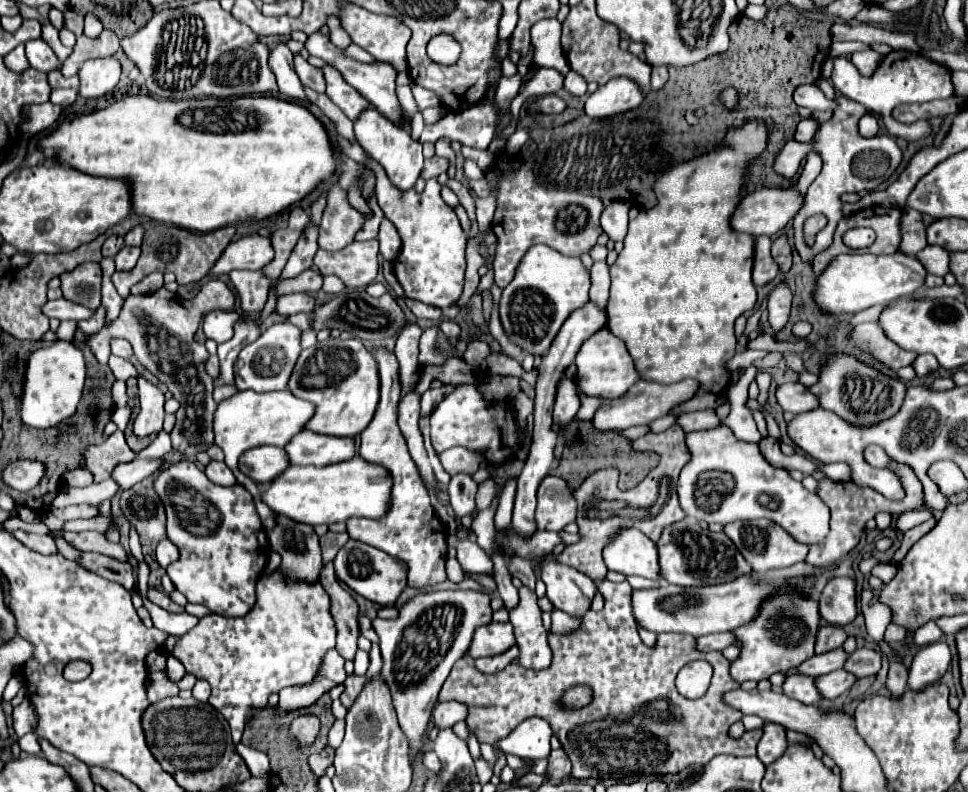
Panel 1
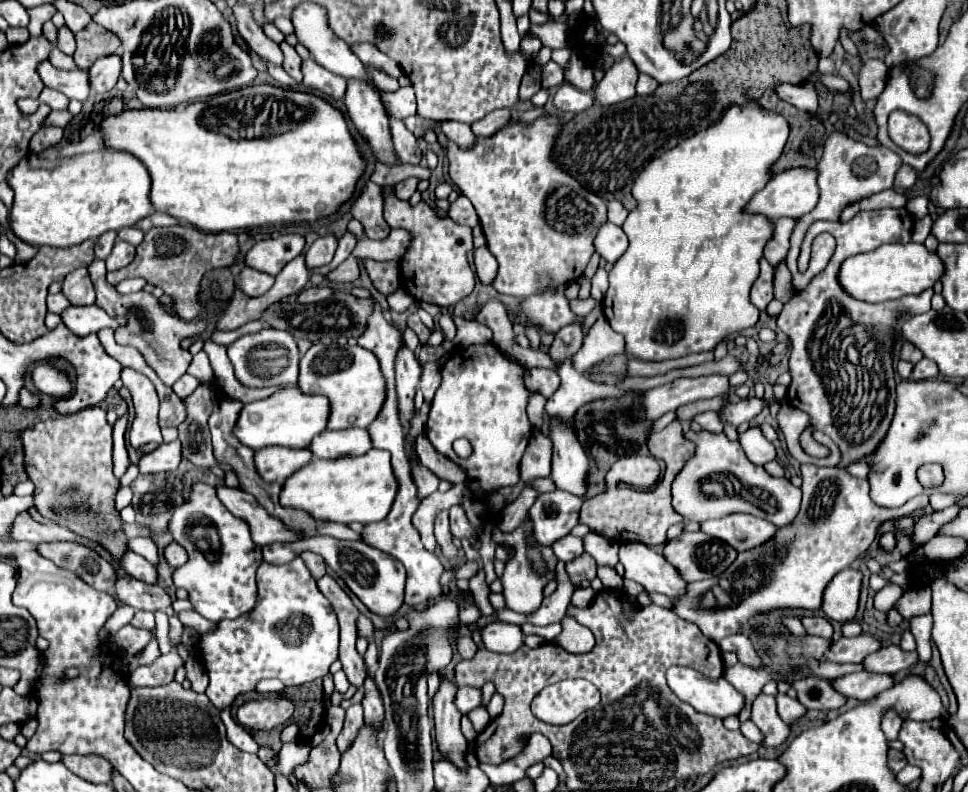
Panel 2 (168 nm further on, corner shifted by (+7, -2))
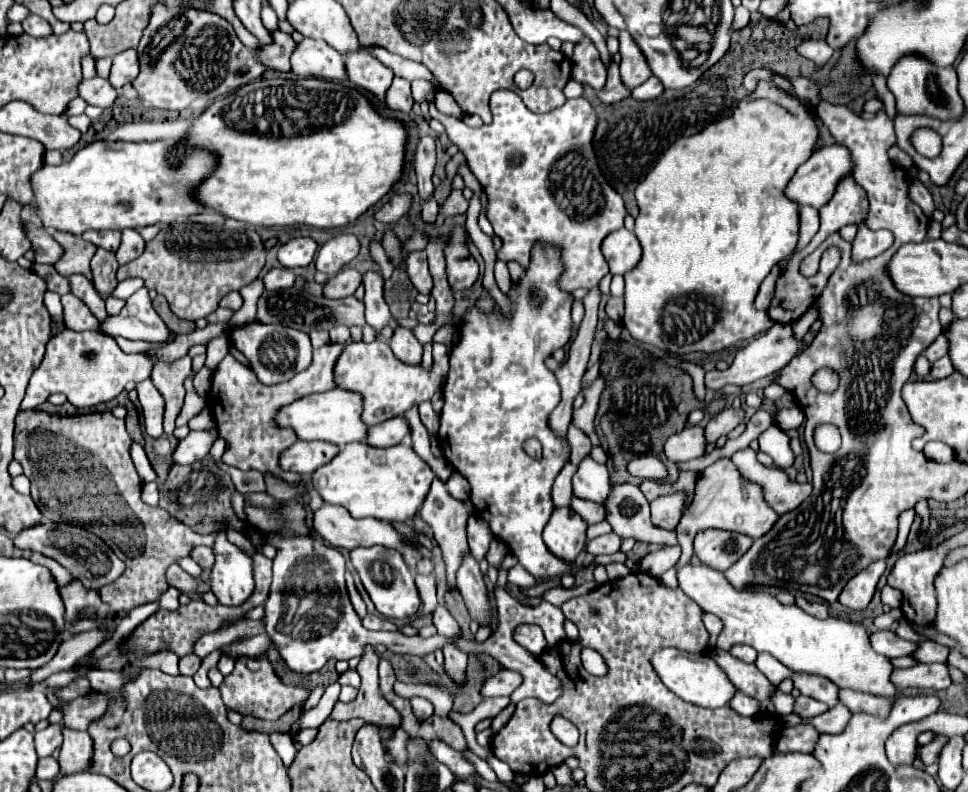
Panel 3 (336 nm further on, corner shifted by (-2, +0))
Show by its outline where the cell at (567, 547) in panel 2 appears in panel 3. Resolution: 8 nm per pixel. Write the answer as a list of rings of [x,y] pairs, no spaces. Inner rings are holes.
[[[609,533],[609,535],[601,535],[601,537],[593,539],[593,541],[589,541],[587,551],[591,555],[603,555],[603,553],[611,555],[611,553],[617,553],[621,549],[621,543],[623,543],[621,537],[617,537],[615,533]]]

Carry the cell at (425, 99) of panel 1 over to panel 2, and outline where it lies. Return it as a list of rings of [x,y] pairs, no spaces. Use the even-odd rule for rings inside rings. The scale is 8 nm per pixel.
[[[402,87],[396,93],[382,91],[382,99],[384,99],[388,111],[398,119],[416,115],[416,95],[414,95],[412,87]]]

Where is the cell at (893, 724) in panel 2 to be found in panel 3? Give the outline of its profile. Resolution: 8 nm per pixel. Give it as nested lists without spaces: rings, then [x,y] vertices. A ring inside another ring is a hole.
[[[925,719],[921,723],[907,723],[897,727],[885,743],[889,761],[893,761],[893,765],[913,765],[917,759],[917,735],[925,729],[931,729]]]

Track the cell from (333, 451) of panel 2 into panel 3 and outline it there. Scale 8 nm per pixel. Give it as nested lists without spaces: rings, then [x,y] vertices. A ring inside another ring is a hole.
[[[393,417],[389,421],[383,421],[381,425],[369,427],[367,443],[375,447],[393,447],[393,445],[399,445],[403,439],[407,439],[409,433],[411,429],[405,417]]]

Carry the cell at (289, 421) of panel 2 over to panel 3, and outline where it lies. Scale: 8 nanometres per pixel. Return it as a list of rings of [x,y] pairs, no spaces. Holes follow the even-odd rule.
[[[331,389],[315,395],[301,397],[299,401],[293,401],[291,405],[283,407],[277,413],[277,423],[285,427],[293,427],[299,439],[305,441],[329,441],[339,447],[353,443],[353,441],[365,441],[367,439],[367,425],[361,419],[361,395],[345,389]]]

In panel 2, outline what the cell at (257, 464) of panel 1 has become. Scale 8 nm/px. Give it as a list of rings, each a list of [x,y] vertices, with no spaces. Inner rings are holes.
[[[262,447],[254,453],[256,471],[264,481],[284,481],[294,471],[312,461],[312,453],[306,449],[288,447]]]

